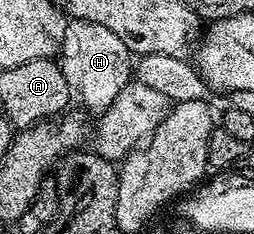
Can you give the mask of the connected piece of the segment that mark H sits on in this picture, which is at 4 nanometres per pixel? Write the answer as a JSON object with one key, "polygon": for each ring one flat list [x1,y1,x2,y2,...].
{"polygon":[[77,18,69,19,61,55,60,70,68,86,94,112,109,107,118,92,131,81,134,70,132,55,122,40,102,24]]}

